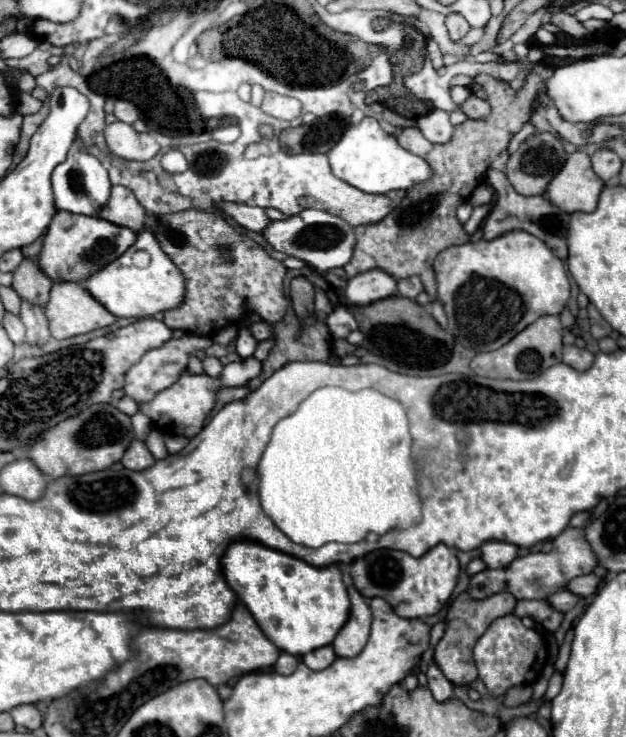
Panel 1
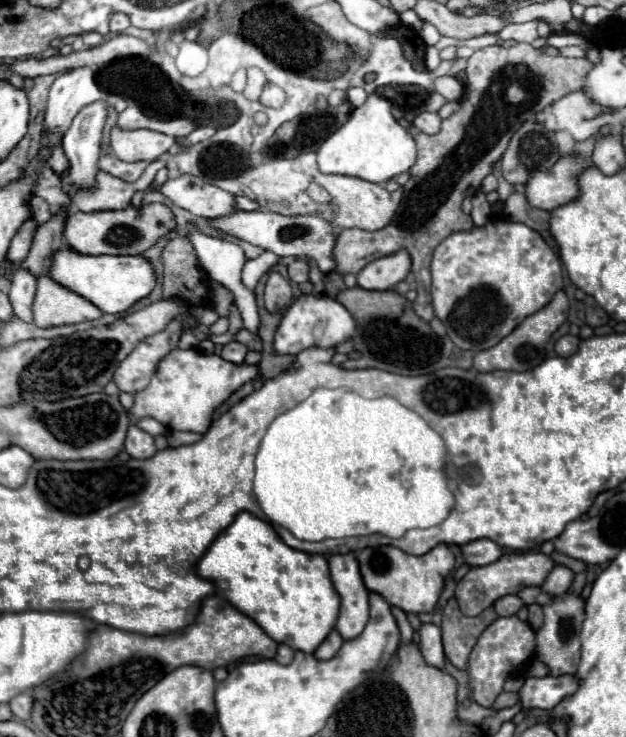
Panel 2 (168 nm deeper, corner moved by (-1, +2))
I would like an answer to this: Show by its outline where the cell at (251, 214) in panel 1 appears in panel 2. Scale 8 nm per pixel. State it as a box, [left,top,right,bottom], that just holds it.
[158,175,238,219]

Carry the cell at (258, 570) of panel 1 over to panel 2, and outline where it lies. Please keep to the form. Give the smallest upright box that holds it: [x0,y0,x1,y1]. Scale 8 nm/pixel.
[196,511,340,653]

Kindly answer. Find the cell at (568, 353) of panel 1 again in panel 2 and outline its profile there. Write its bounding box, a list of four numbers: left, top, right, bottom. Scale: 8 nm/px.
[554,335,580,357]

